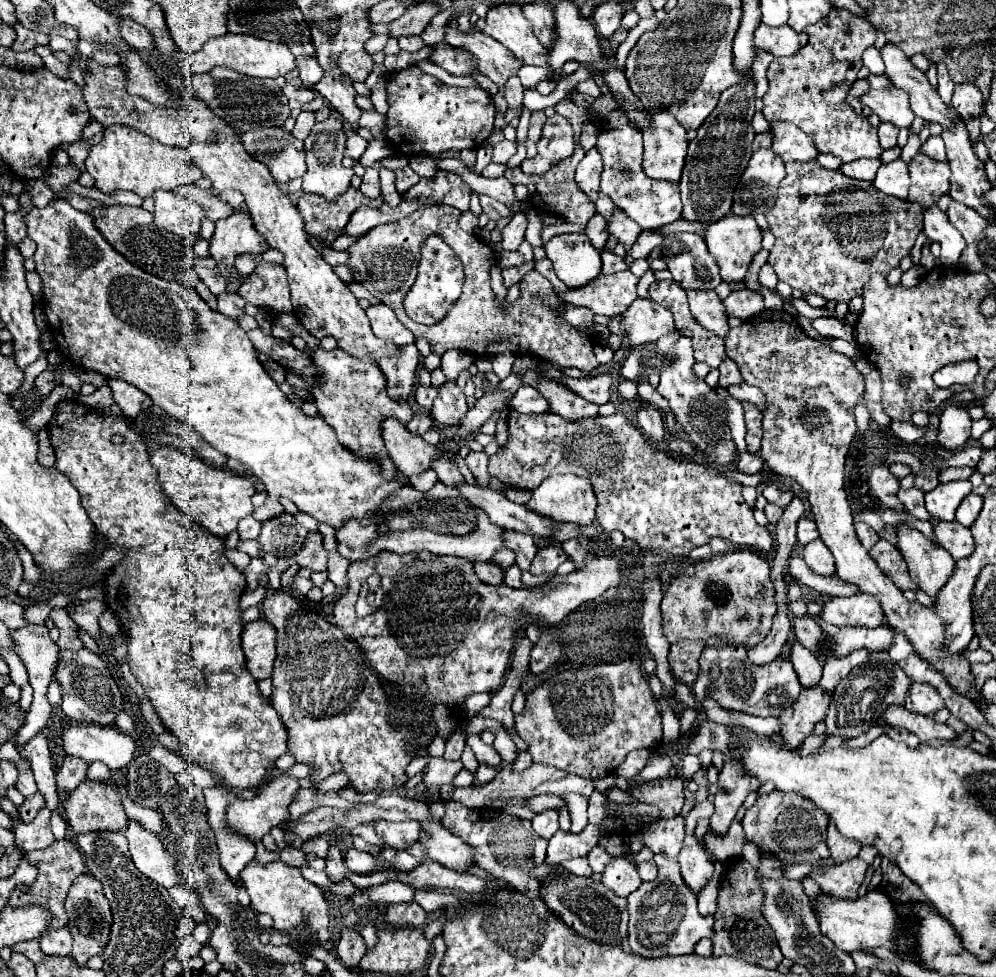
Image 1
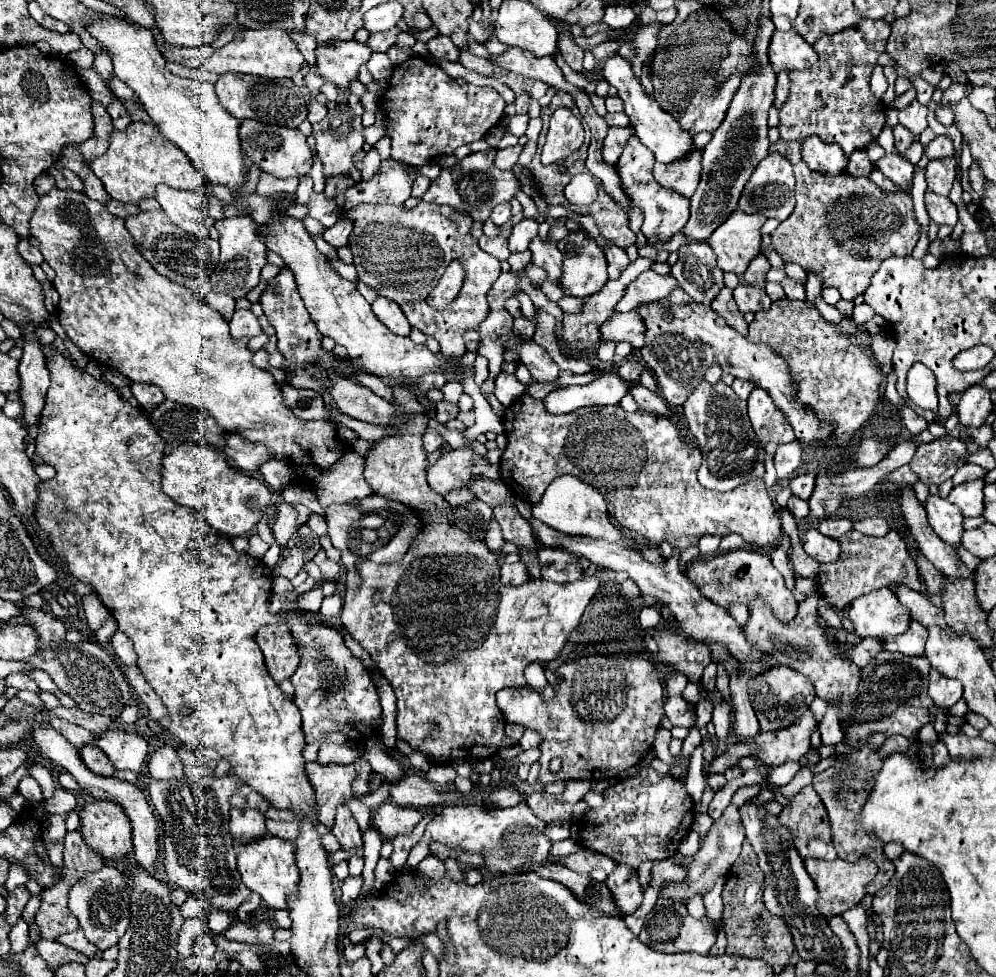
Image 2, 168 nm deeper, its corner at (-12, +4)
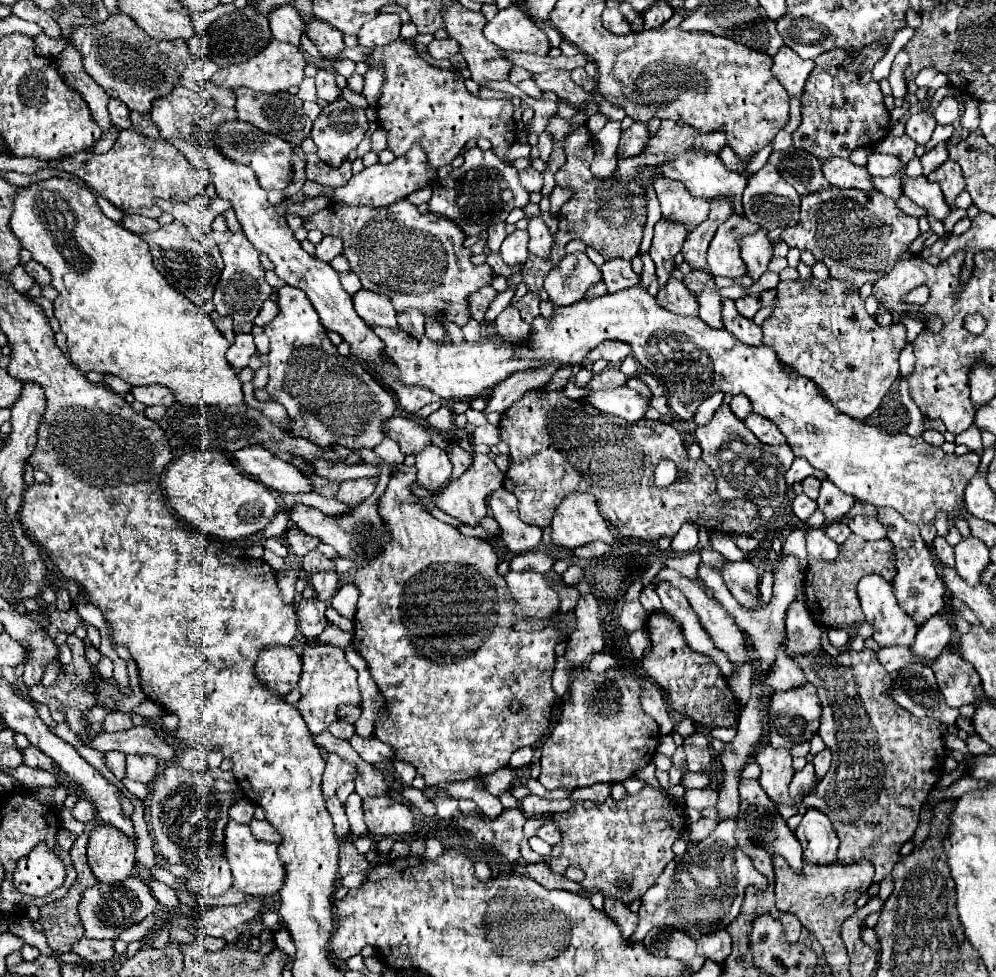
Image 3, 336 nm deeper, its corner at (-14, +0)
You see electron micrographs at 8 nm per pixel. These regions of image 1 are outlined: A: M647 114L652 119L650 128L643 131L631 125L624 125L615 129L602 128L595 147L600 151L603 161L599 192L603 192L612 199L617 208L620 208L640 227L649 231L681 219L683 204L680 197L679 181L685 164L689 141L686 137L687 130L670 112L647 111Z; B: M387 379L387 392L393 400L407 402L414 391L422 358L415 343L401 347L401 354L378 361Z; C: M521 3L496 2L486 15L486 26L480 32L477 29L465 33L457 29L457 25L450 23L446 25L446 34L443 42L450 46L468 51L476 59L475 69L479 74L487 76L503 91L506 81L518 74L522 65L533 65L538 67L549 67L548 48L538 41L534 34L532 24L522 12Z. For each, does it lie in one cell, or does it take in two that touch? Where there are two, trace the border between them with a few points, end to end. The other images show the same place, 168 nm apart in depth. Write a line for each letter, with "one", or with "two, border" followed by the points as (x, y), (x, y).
A: two, border (642, 131), (641, 169), (653, 179), (671, 181), (678, 184)
B: one
C: two, border (481, 31), (502, 43), (523, 64)

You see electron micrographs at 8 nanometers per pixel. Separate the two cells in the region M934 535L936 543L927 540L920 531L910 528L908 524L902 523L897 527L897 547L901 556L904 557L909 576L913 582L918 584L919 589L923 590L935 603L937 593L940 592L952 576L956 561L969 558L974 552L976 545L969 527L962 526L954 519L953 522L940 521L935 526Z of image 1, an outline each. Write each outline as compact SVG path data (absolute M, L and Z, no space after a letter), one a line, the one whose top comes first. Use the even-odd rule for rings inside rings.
M956 519L940 521L933 530L937 543L952 555L954 561L969 558L976 548L970 528L962 526Z
M906 523L897 527L897 547L904 557L912 581L935 603L937 593L954 572L956 561L952 555Z

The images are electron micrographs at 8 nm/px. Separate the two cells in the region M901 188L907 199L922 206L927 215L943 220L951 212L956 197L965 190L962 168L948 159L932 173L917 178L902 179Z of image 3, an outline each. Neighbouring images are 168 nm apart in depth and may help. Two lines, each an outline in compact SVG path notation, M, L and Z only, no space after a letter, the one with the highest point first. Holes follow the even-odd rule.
M951 159L946 160L942 166L933 170L927 178L930 182L937 182L940 185L948 207L954 204L956 197L966 188L962 168Z
M926 175L917 178L905 177L902 179L901 188L907 199L922 206L928 216L932 215L942 221L951 212L951 208L944 201L940 185L930 182Z

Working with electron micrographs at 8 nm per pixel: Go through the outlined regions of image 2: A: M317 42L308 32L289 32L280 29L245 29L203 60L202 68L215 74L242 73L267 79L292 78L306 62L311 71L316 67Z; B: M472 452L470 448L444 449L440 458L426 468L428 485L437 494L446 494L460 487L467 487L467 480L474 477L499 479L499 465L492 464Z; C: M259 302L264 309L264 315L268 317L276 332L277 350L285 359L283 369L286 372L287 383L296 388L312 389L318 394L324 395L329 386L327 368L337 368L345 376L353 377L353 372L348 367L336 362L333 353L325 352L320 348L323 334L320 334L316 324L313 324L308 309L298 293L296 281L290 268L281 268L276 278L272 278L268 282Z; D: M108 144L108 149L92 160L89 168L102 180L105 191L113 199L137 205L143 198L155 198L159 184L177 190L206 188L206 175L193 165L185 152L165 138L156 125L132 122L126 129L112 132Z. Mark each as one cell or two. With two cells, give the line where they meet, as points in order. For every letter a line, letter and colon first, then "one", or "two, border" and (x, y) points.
A: two, border (289, 33), (296, 47), (305, 61)
B: one
C: one
D: one

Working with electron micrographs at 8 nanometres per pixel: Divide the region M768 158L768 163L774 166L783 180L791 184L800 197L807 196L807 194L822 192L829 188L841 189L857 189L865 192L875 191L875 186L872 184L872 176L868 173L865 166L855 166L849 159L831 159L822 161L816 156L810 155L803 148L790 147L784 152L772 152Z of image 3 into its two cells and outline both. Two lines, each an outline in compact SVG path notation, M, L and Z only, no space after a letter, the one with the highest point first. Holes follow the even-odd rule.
M790 147L784 152L772 152L768 163L783 180L791 184L800 197L832 188L823 173L823 161L803 148Z
M849 159L823 161L823 173L832 187L865 192L875 191L868 169L865 166L855 166Z

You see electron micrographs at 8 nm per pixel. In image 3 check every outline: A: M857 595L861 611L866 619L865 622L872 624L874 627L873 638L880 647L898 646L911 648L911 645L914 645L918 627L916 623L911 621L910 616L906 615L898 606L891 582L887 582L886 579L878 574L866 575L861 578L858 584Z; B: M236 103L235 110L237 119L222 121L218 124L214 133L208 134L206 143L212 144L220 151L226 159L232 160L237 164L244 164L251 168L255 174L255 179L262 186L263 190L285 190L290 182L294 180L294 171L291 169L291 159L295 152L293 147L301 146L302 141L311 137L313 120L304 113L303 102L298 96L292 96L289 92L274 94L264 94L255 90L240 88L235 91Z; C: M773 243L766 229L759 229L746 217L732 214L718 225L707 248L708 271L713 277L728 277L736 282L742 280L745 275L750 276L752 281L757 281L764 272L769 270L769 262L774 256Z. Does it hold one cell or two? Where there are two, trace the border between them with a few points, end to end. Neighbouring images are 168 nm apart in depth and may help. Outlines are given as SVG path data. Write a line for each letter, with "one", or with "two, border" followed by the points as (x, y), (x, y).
A: one
B: two, border (236, 119), (247, 121), (263, 131), (281, 137), (292, 147)
C: two, border (758, 228), (748, 234), (741, 234), (736, 239), (738, 254), (746, 274)

